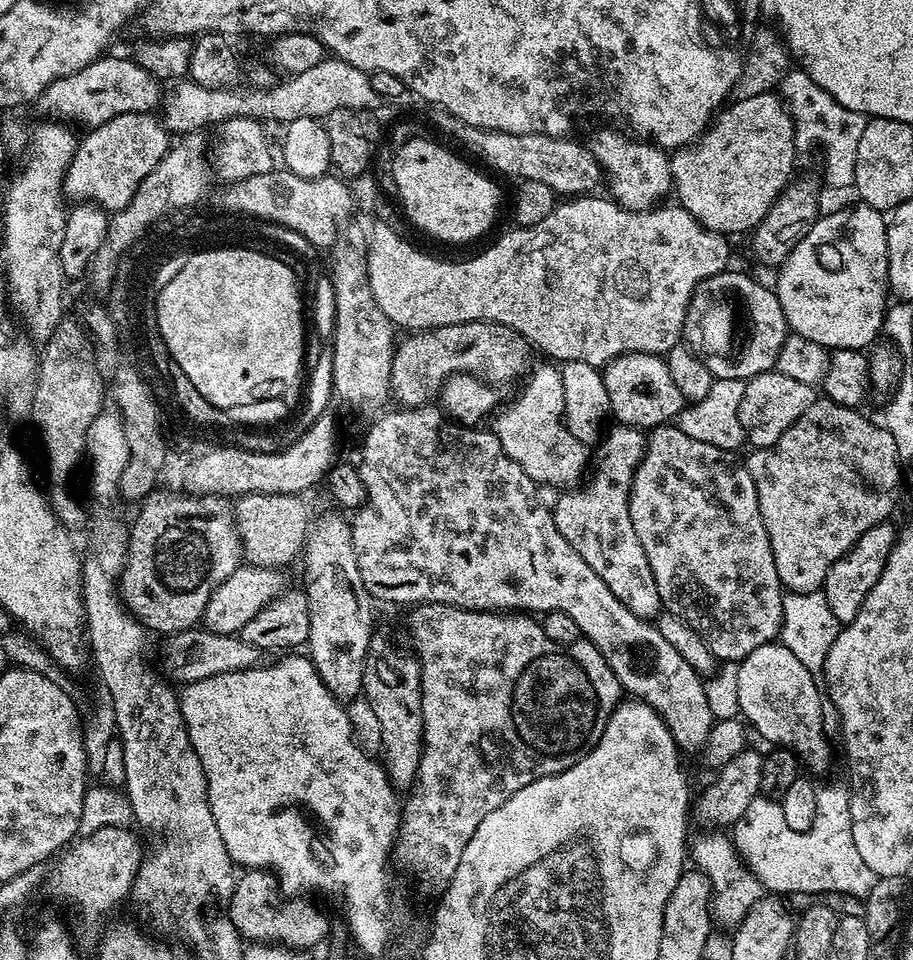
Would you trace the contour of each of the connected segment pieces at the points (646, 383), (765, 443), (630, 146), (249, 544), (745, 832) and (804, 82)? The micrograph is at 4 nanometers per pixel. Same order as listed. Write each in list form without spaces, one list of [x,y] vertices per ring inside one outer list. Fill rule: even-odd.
[[[631,352],[619,355],[618,358],[612,359],[604,366],[602,374],[606,394],[610,397],[611,417],[619,424],[625,424],[628,427],[655,428],[679,417],[686,406],[678,386],[671,379],[667,361],[657,353]]]
[[[775,370],[752,377],[744,385],[740,407],[747,443],[752,444],[753,449],[757,449],[768,448],[774,442],[778,442],[778,438],[782,438],[782,434],[786,434],[786,430],[790,430],[790,426],[794,426],[794,422],[802,418],[802,414],[806,414],[806,410],[817,396],[817,389],[813,385],[786,378],[786,374]]]
[[[600,128],[593,134],[592,141],[587,141],[586,147],[600,163],[606,177],[606,188],[608,184],[612,191],[609,192],[611,199],[632,212],[647,212],[649,208],[657,207],[667,192],[669,195],[673,191],[670,156],[665,149],[658,148],[651,142],[628,136],[623,136],[612,128]]]
[[[246,494],[235,501],[234,515],[236,533],[240,536],[240,551],[251,567],[283,569],[284,564],[301,555],[310,531],[304,499],[300,494]]]
[[[844,783],[823,784],[817,789],[817,813],[810,830],[790,831],[780,818],[779,801],[764,795],[756,796],[746,808],[746,813],[733,825],[733,844],[739,850],[760,884],[774,894],[820,894],[844,892],[860,900],[873,893],[878,879],[870,866],[863,861],[854,843],[849,798],[851,791]]]
[[[789,70],[780,80],[778,95],[788,106],[792,123],[796,126],[797,141],[817,140],[820,152],[824,155],[824,180],[832,188],[848,188],[854,185],[854,162],[858,154],[858,142],[862,139],[862,130],[866,130],[869,117],[855,112],[842,102],[838,102],[810,74],[803,70]]]

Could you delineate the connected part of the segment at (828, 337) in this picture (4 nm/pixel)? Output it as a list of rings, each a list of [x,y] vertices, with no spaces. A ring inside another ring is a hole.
[[[853,204],[853,208],[840,208],[829,216],[821,215],[783,257],[774,283],[774,291],[789,329],[795,335],[810,338],[810,342],[818,342],[818,346],[829,350],[867,349],[873,343],[871,340],[881,335],[884,313],[890,304],[886,254],[888,226],[885,217],[869,204]]]

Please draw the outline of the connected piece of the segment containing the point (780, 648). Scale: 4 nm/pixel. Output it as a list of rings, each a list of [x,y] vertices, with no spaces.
[[[779,642],[760,646],[751,651],[746,659],[739,663],[736,671],[734,697],[740,706],[743,719],[753,728],[759,730],[777,747],[790,749],[797,759],[808,769],[822,772],[829,768],[832,760],[832,748],[824,730],[824,696],[815,682],[815,675],[802,665],[789,648]]]

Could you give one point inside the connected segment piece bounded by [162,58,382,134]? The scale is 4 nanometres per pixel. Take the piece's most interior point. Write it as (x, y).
(332, 84)

